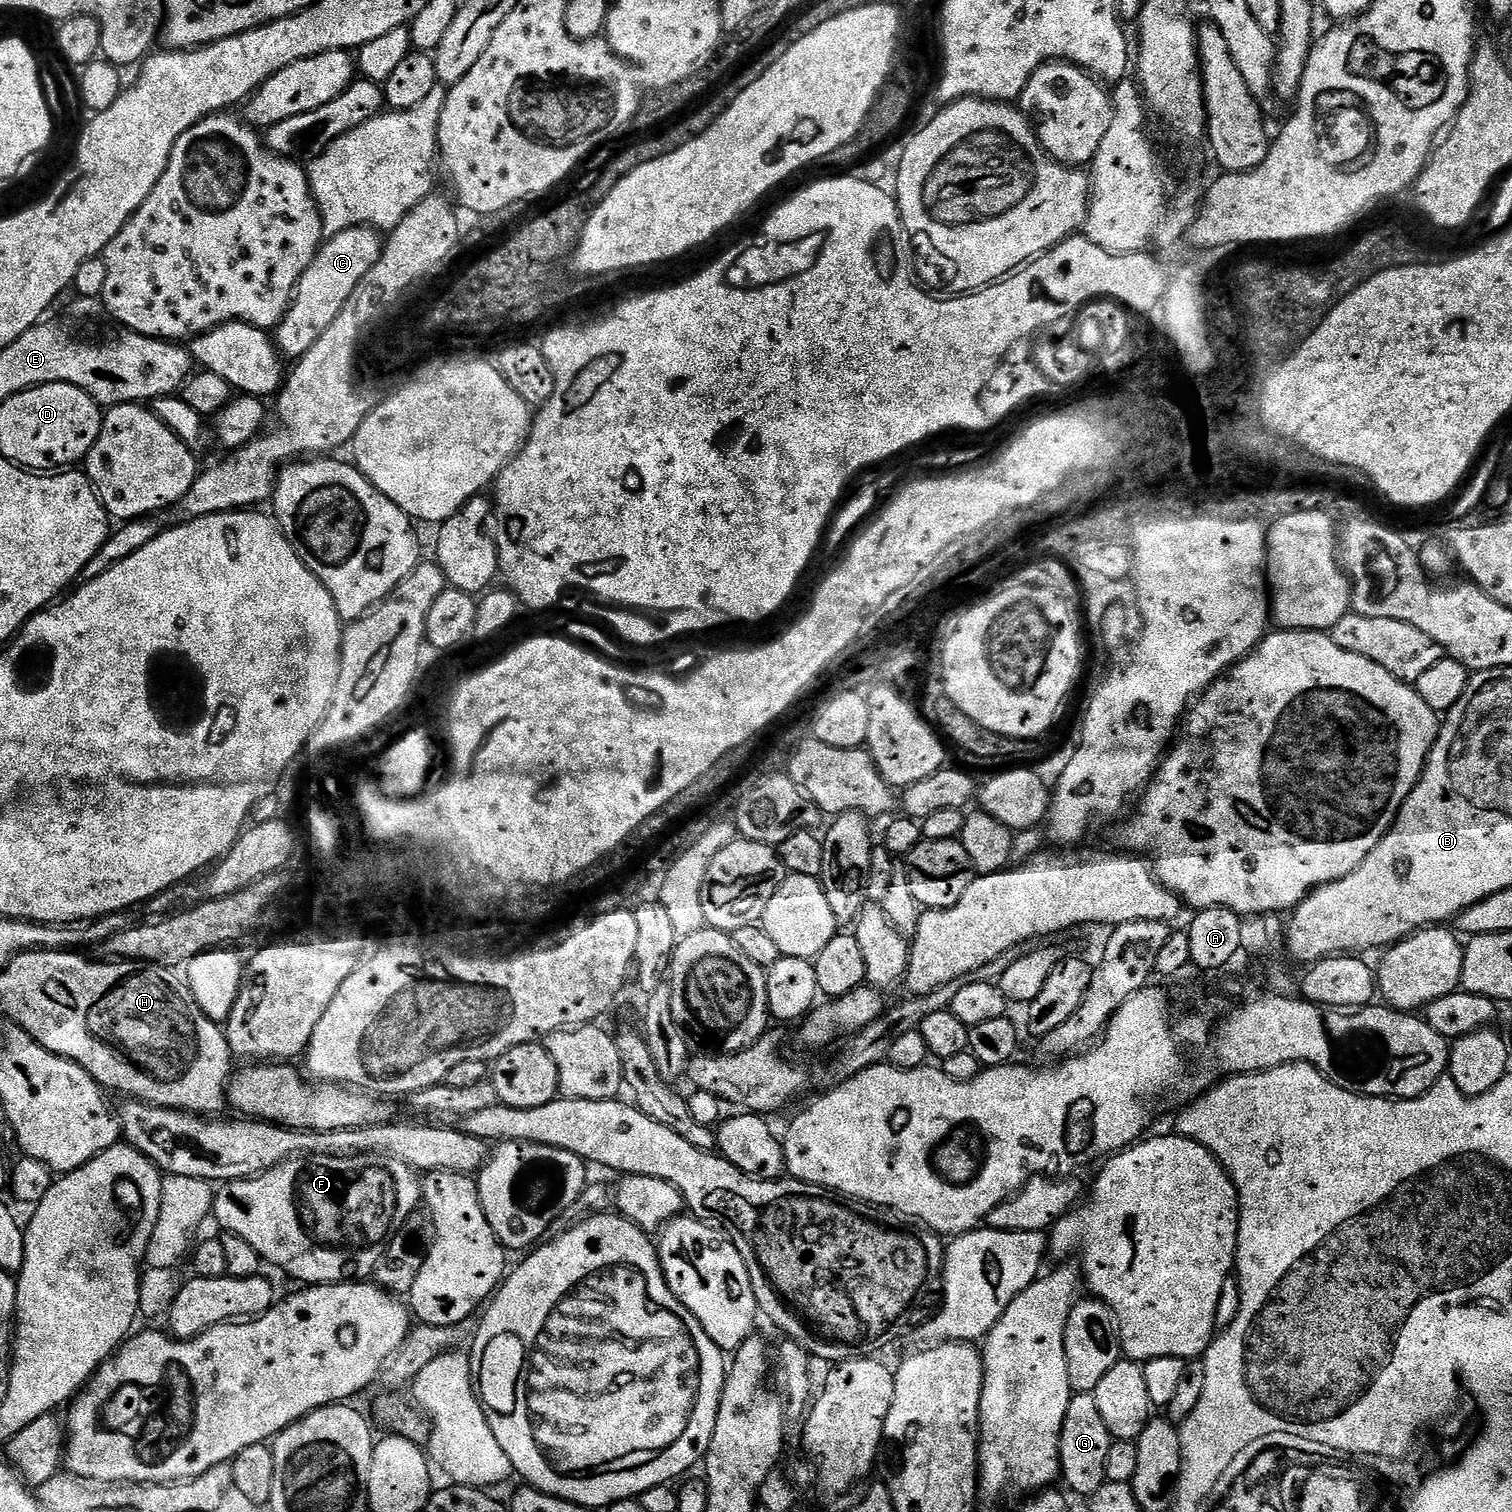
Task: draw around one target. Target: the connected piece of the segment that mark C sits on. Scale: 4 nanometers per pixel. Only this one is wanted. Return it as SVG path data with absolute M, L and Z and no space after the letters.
M361 226L347 228L338 234L328 236L321 244L314 262L302 274L296 287L296 294L288 312L280 319L274 329L277 348L285 357L299 358L304 356L336 318L354 293L355 287L362 282L368 271L381 257L382 236L377 229Z

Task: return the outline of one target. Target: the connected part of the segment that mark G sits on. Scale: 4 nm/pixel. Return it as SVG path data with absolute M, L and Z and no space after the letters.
M1090 1392L1073 1395L1060 1435L1060 1471L1063 1483L1068 1483L1084 1498L1092 1497L1108 1480L1106 1458L1112 1441L1110 1430L1106 1430L1106 1422L1102 1422L1102 1413L1098 1410L1095 1395Z

